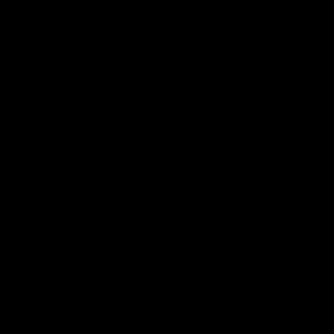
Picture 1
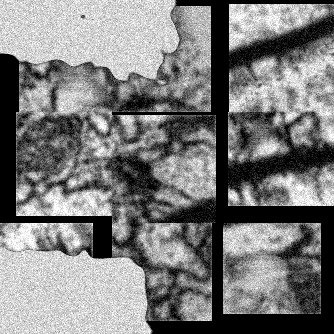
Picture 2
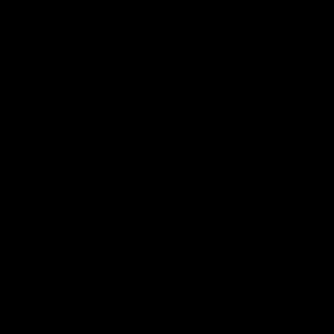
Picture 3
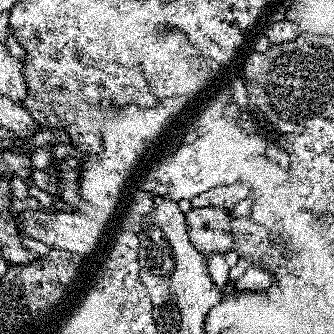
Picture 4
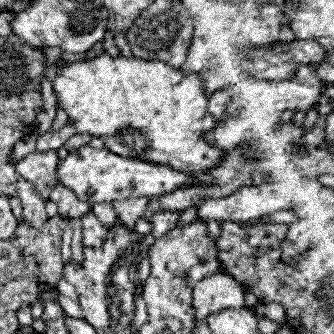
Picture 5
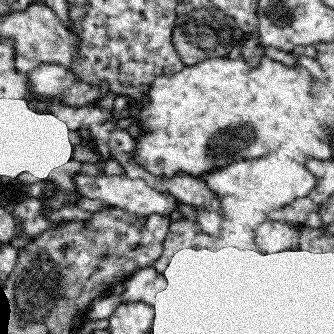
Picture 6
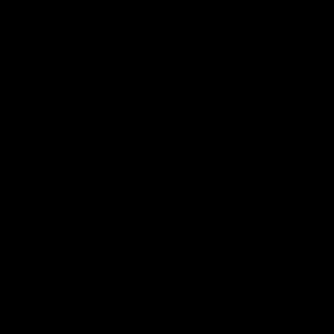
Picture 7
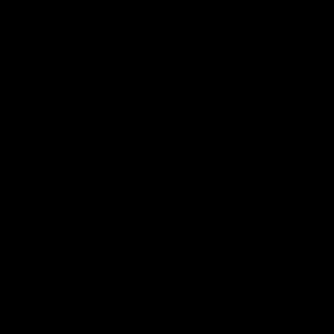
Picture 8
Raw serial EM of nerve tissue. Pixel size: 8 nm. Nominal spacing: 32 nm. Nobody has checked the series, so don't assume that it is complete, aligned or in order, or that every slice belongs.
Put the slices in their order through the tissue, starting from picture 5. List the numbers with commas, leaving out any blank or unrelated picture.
5, 6, 4, 2

